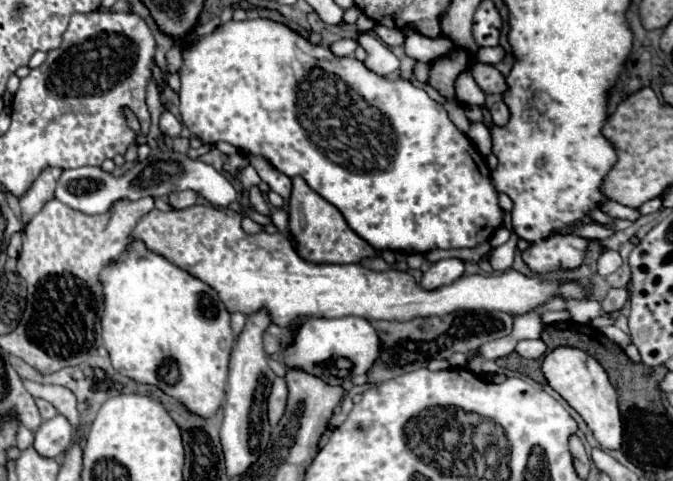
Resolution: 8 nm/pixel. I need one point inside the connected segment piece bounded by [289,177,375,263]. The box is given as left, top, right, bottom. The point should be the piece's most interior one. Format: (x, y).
(320, 234)

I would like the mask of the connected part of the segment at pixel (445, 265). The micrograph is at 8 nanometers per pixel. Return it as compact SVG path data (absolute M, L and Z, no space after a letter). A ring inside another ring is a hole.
M459 259L437 261L431 265L431 269L427 273L423 273L421 287L425 287L427 291L433 291L437 287L445 287L463 275L463 267L465 265Z

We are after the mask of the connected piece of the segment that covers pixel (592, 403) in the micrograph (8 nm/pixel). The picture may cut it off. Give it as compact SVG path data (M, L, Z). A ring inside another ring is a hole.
M555 347L551 353L545 355L541 371L547 383L583 417L583 421L593 431L601 447L619 449L619 443L623 439L623 427L621 427L621 415L617 407L617 391L609 383L607 373L601 367L601 363L581 349Z

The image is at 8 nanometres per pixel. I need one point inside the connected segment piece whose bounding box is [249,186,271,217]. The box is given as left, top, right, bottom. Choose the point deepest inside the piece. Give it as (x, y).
(257, 201)

